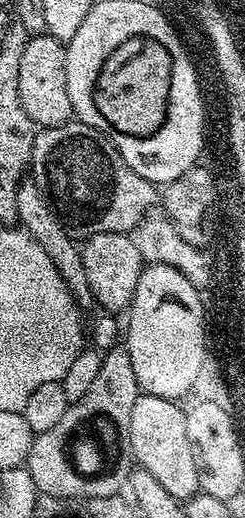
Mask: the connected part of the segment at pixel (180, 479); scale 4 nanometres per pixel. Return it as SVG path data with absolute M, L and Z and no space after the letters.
M142 393L131 408L131 444L137 466L147 468L167 492L178 500L188 500L201 490L199 472L195 468L195 456L191 452L191 440L187 440L185 410L172 398L160 398Z

